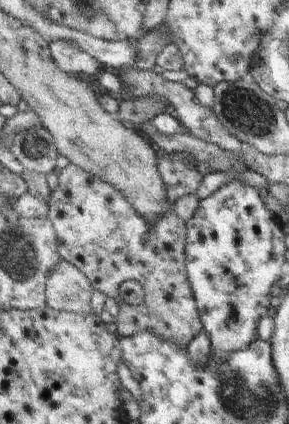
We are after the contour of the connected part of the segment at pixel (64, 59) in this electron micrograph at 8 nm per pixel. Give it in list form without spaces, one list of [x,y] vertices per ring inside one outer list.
[[[53,41],[52,52],[57,66],[61,66],[61,70],[65,70],[67,74],[88,74],[95,78],[105,70],[105,66],[97,58],[93,58],[93,54],[81,50],[77,42]]]

